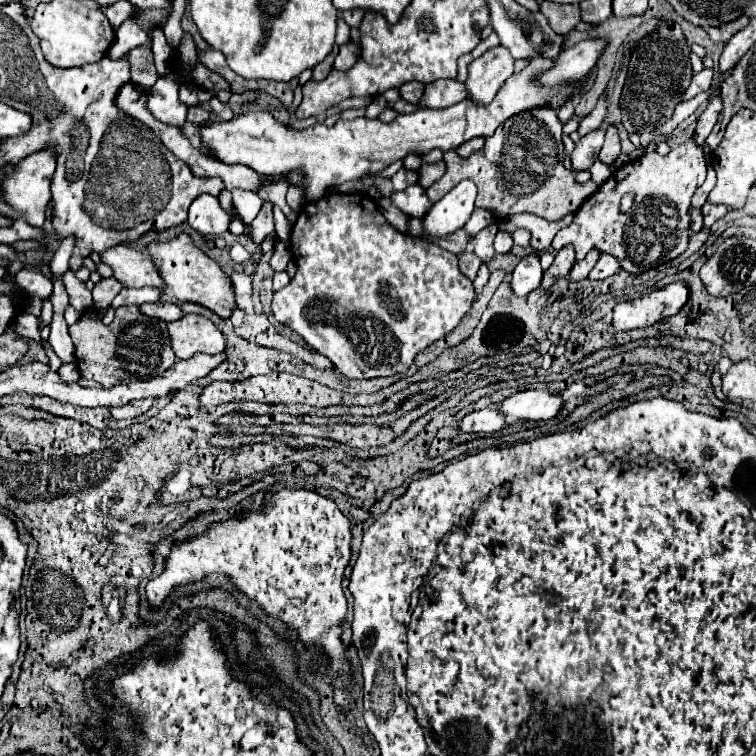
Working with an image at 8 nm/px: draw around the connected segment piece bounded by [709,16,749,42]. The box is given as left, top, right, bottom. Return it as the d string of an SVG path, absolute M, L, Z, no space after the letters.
M741 16L729 24L721 24L717 28L709 28L709 38L713 42L729 42L733 38L735 32L739 32L741 28L745 28L749 24L749 18L747 16Z

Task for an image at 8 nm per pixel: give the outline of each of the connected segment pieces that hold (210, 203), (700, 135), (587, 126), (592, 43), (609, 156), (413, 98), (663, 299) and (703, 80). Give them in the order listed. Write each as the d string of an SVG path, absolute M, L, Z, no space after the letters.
M201 194L189 206L187 224L193 230L197 230L201 236L217 238L217 236L221 236L221 234L227 232L227 228L229 228L229 216L221 208L221 204L219 204L219 200L215 196Z
M715 96L715 98L711 98L711 102L709 102L707 110L699 116L697 126L695 126L695 134L693 134L693 140L695 140L695 144L697 144L699 148L703 148L705 138L709 136L711 128L715 126L715 122L717 122L717 116L719 116L721 108L723 108L723 106L721 106L721 98L719 98L719 96Z
M599 98L599 102L597 102L595 110L593 110L589 116L585 116L585 118L581 120L579 130L577 130L577 132L579 132L579 136L585 136L585 134L589 134L589 132L597 130L597 128L601 126L601 122L603 122L605 112L607 112L607 100L605 100L605 98Z
M587 38L571 48L561 50L555 66L541 76L543 86L553 86L561 82L575 82L585 78L601 58L607 48L607 38Z
M609 126L606 130L605 141L599 152L599 159L607 165L611 165L621 154L621 144L617 132L617 128Z
M407 82L399 88L399 94L405 102L411 102L411 104L419 104L421 102L421 96L423 96L423 90L425 86L421 82Z
M683 282L669 284L661 290L653 290L631 302L621 302L613 308L613 330L637 330L647 328L667 316L675 316L687 302L689 290Z
M701 70L699 74L695 74L695 76L691 78L687 90L685 90L683 96L681 96L681 102L697 96L697 94L703 92L703 90L707 90L707 88L711 86L711 82L713 82L713 70Z

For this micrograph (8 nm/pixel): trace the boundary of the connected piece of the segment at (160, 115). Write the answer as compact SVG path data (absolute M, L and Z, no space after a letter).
M177 74L161 76L149 90L147 106L159 122L181 128L187 118L187 106L181 104L177 88L179 88Z

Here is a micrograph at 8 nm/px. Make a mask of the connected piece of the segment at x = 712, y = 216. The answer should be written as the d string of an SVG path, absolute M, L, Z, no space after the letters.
M705 204L703 208L701 208L701 212L703 212L703 228L709 228L713 222L717 222L719 218L723 218L725 214L727 214L727 206L717 206L717 204Z

